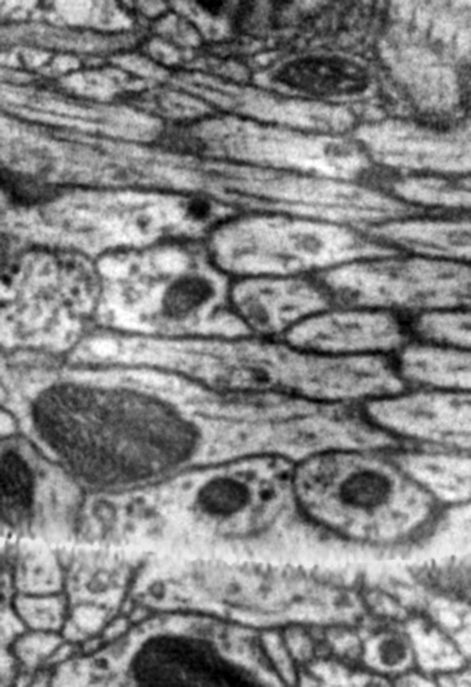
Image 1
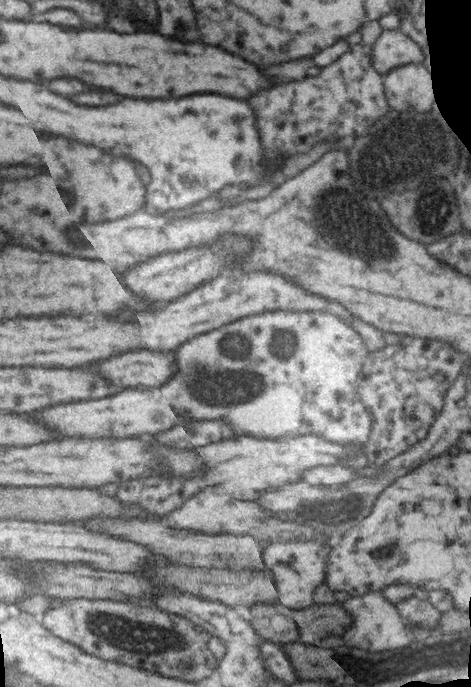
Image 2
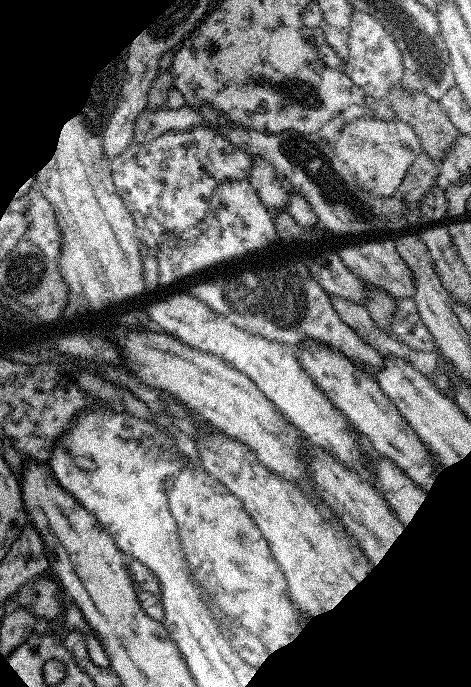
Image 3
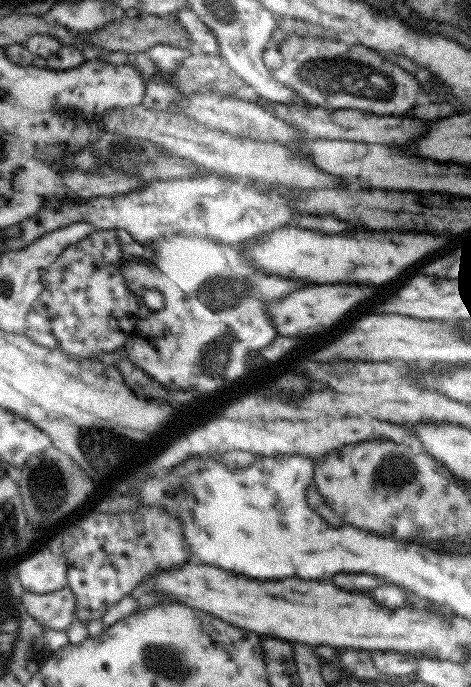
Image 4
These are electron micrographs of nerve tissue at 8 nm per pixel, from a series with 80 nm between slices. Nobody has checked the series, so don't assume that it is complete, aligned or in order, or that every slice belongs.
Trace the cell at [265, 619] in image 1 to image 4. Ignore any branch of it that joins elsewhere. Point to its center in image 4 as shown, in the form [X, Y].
[302, 613]

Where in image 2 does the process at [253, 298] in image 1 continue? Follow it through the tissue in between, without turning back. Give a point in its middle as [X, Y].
[140, 414]

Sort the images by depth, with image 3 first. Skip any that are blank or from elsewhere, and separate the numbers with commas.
3, 2, 4, 1

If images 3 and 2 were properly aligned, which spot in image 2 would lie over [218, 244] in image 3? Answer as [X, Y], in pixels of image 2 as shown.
[336, 387]

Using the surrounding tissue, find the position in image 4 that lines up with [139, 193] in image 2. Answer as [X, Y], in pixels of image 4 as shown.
[320, 477]

